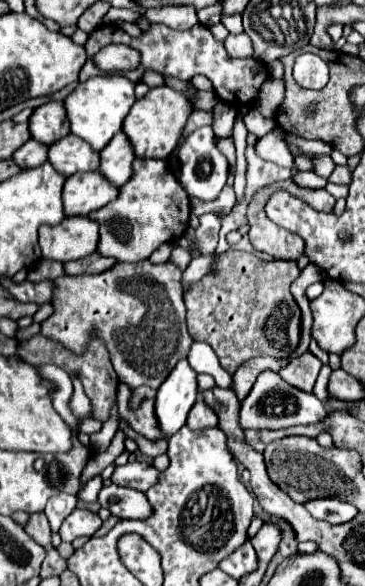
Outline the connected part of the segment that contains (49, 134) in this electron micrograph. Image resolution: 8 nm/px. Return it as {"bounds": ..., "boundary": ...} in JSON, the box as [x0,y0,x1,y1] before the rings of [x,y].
{"bounds":[30,101,70,145],"boundary":[[[48,101],[46,105],[40,105],[34,109],[30,117],[30,131],[32,139],[52,145],[54,141],[66,137],[70,133],[64,101]]]}

